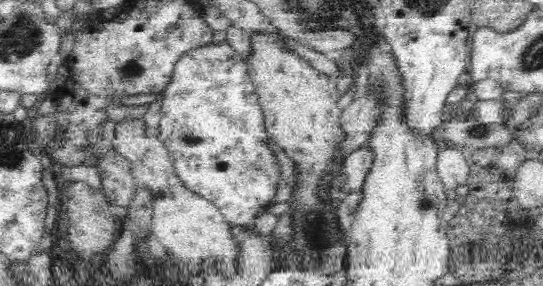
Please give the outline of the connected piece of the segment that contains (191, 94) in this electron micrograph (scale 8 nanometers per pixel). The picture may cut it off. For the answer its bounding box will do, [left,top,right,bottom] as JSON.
[160,41,280,223]

